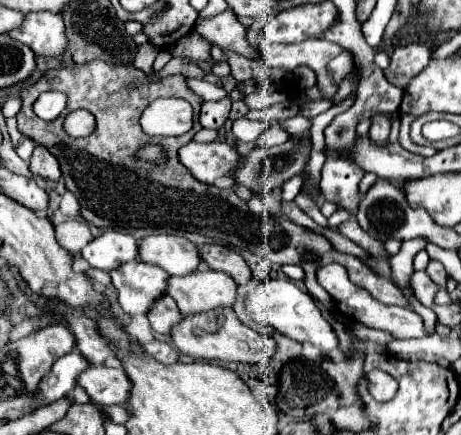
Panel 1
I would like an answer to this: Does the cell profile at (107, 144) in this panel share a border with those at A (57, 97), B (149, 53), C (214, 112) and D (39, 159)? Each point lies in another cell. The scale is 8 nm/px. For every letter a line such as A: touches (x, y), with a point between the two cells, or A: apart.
A: touches (60, 114)
B: touches (139, 69)
C: touches (199, 114)
D: touches (53, 155)

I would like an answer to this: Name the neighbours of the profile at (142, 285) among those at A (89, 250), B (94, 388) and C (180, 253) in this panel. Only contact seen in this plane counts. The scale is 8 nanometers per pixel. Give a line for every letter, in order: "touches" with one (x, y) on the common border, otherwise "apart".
A: touches (123, 262)
B: apart
C: touches (154, 265)

